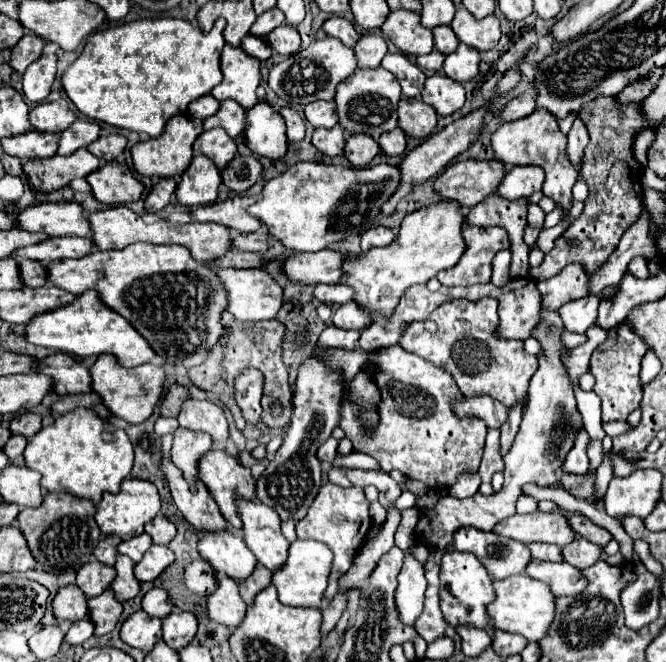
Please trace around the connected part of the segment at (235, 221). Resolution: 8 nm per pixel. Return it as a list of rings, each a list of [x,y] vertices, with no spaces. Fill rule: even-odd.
[[[236,198],[196,208],[190,212],[190,216],[196,222],[216,222],[226,228],[238,230],[242,234],[256,232],[262,228],[262,222],[256,220],[254,216],[250,216],[244,208],[240,208],[240,200],[236,200]]]

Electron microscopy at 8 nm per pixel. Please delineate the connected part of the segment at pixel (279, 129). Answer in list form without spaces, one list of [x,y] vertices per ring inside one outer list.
[[[258,102],[246,114],[246,146],[264,158],[280,160],[288,152],[282,116],[266,102]]]

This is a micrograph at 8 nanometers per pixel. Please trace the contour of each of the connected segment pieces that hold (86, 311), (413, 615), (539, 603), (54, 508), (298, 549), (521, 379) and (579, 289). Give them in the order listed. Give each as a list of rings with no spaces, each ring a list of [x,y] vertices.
[[[94,290],[82,292],[80,296],[76,296],[74,302],[64,304],[62,308],[34,316],[34,320],[30,320],[30,324],[26,324],[24,336],[30,344],[74,354],[78,358],[98,356],[98,354],[106,352],[106,354],[116,356],[120,366],[124,366],[124,368],[134,368],[134,366],[150,362],[154,358],[154,350],[146,344],[146,340],[130,324],[126,324],[126,320],[122,316],[118,316],[114,310],[106,308]]]
[[[406,550],[404,566],[398,574],[398,590],[396,590],[396,604],[398,604],[400,620],[404,624],[414,624],[416,618],[422,614],[424,590],[426,590],[424,566]]]
[[[526,574],[508,576],[506,580],[492,582],[496,598],[488,604],[488,616],[490,616],[490,628],[506,630],[524,636],[526,640],[542,640],[546,636],[546,630],[554,618],[554,596],[550,594],[550,588],[546,584],[540,584],[538,580],[532,580]]]
[[[46,492],[38,508],[22,508],[16,522],[28,542],[38,570],[44,572],[78,572],[92,558],[92,550],[100,540],[100,528],[94,520],[96,506],[74,494]]]
[[[294,540],[288,548],[288,560],[282,568],[272,572],[272,584],[278,590],[278,600],[288,606],[312,606],[320,608],[322,594],[328,586],[328,574],[332,566],[332,552],[316,540]]]
[[[484,298],[478,302],[452,300],[436,308],[424,322],[408,324],[400,336],[400,346],[408,352],[422,356],[434,366],[450,372],[466,396],[488,394],[500,400],[504,406],[514,406],[516,402],[526,402],[528,384],[538,370],[538,358],[524,352],[522,340],[496,340],[492,326],[498,326],[496,314],[498,302],[494,298]]]
[[[568,264],[556,276],[536,284],[542,296],[542,308],[558,310],[562,302],[578,300],[588,294],[588,274],[580,264]]]

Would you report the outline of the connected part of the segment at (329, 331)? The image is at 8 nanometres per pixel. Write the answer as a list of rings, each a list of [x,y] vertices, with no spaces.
[[[328,326],[320,338],[318,344],[320,346],[330,346],[330,348],[354,348],[358,344],[360,332],[358,330],[340,330],[334,326]]]

